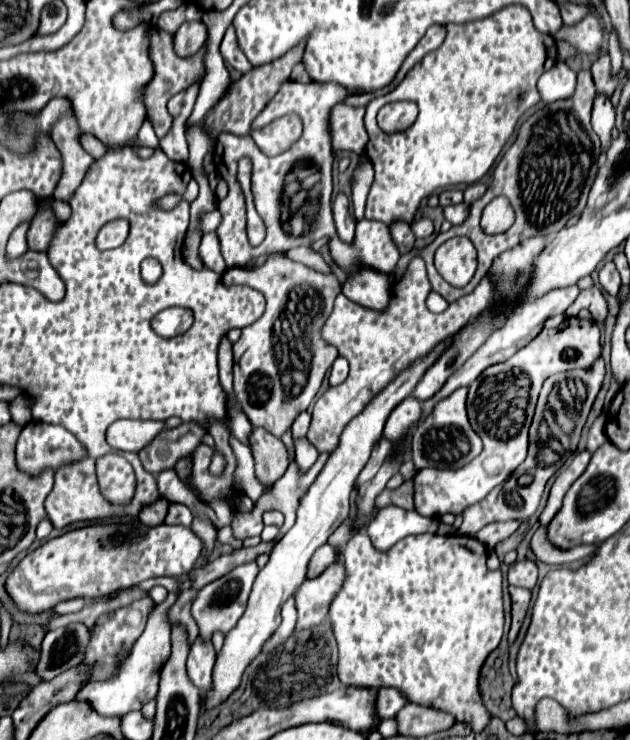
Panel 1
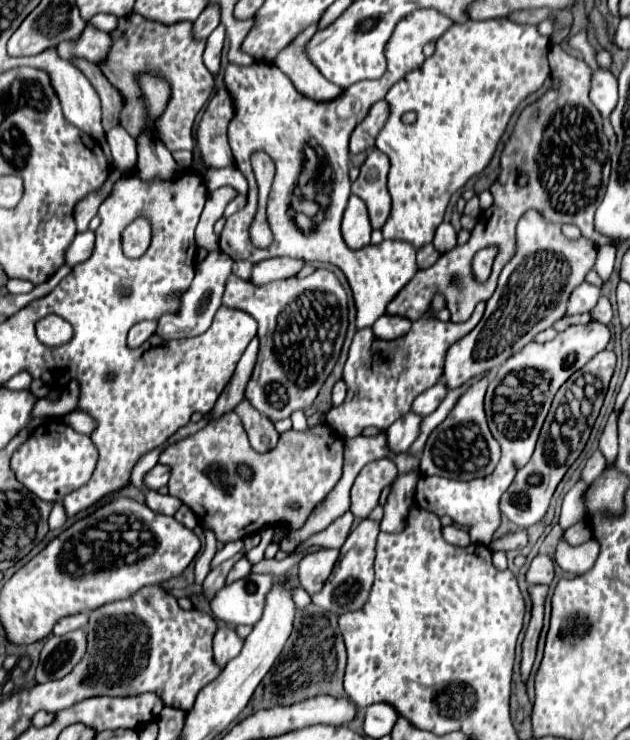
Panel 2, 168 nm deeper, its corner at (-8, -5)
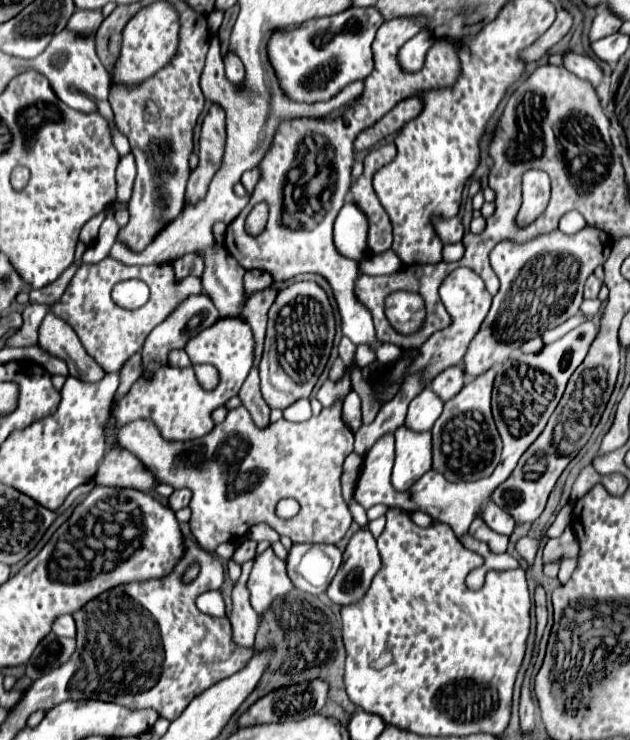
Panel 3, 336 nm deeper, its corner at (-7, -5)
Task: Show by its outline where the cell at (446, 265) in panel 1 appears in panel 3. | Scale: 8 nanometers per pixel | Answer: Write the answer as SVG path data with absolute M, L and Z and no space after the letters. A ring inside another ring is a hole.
M585 227L575 235L565 235L555 229L525 243L509 239L499 241L489 253L489 261L501 281L501 289L493 297L485 321L463 357L463 371L467 377L477 377L491 365L507 361L525 341L579 313L585 279L605 261L605 241L603 235L591 227Z

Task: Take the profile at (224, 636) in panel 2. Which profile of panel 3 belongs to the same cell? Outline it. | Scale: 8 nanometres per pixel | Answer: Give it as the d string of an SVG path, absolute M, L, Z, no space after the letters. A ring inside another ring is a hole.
M253 559L243 563L243 573L233 587L233 611L229 615L229 621L233 627L233 643L239 647L253 647L255 633L259 627L259 615L251 611L251 605L247 601L247 589L245 589L251 567L253 567Z

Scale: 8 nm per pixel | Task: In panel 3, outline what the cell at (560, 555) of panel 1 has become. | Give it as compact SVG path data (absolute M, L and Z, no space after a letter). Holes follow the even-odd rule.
M573 557L573 559L563 559L563 561L561 561L561 567L559 567L559 581L565 583L565 581L573 575L575 567L577 567L577 557Z

